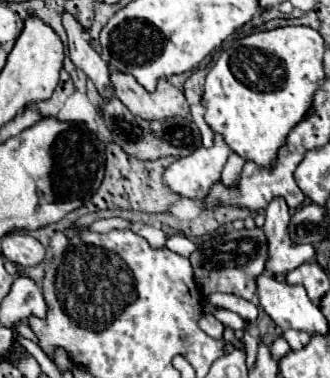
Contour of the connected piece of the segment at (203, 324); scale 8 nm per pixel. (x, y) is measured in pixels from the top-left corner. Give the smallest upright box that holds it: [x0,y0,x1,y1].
[199,314,225,340]

